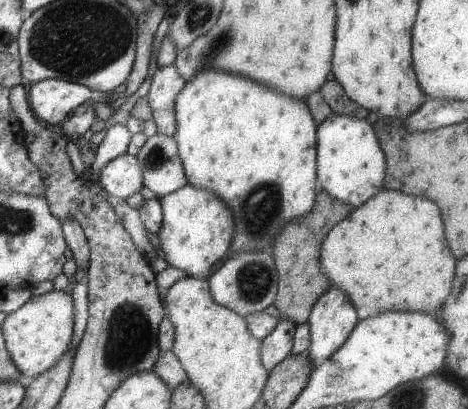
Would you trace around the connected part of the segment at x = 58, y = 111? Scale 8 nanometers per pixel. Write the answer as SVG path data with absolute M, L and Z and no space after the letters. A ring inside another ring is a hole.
M45 79L27 85L28 101L34 115L46 127L61 124L73 111L89 100L104 102L106 93L94 91L84 84L63 79Z

